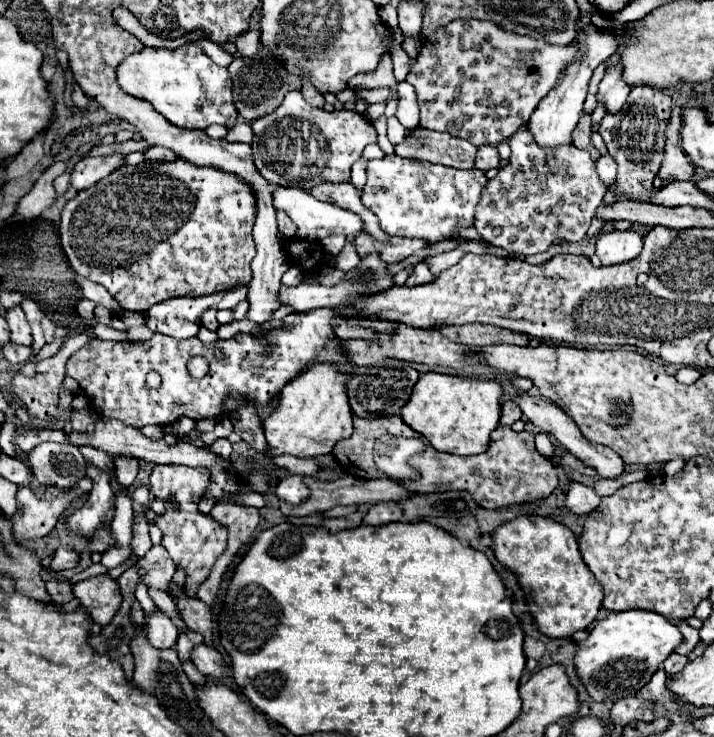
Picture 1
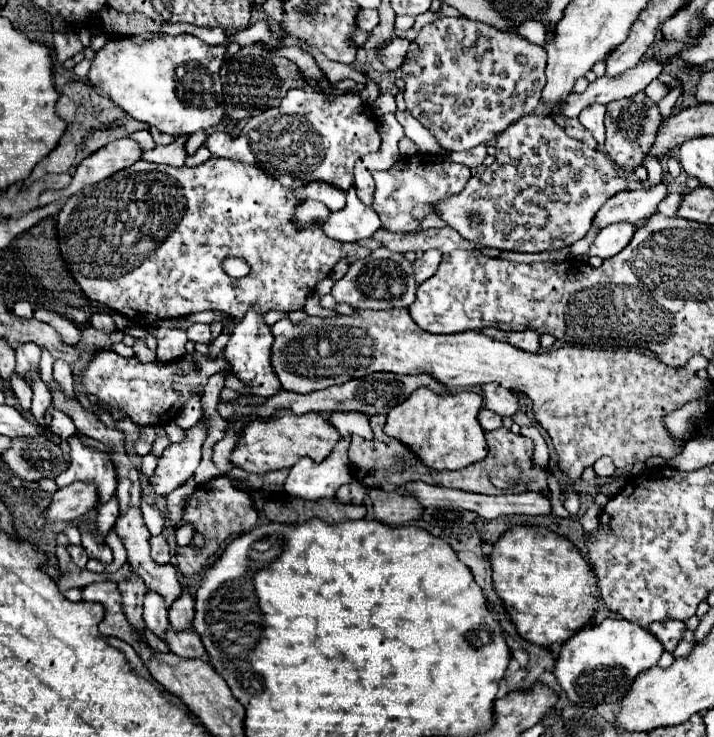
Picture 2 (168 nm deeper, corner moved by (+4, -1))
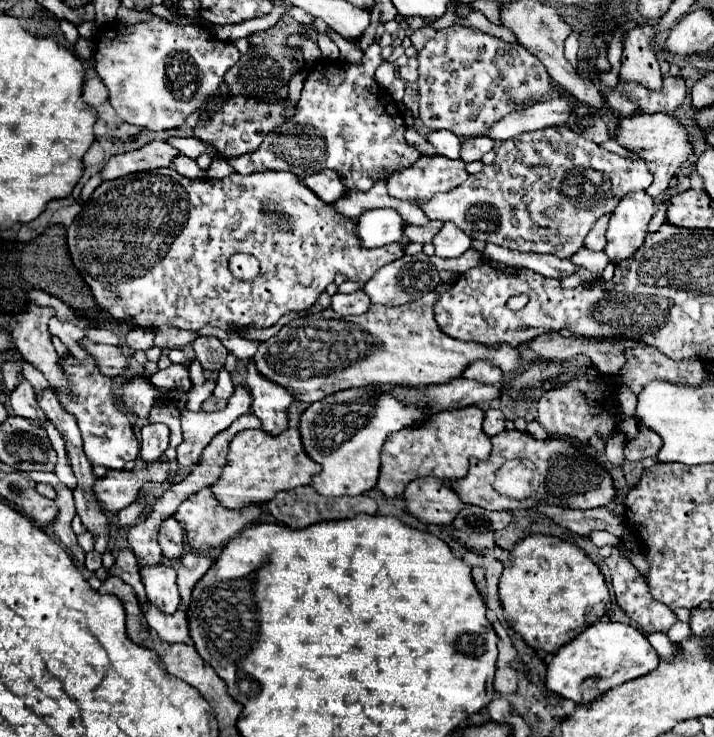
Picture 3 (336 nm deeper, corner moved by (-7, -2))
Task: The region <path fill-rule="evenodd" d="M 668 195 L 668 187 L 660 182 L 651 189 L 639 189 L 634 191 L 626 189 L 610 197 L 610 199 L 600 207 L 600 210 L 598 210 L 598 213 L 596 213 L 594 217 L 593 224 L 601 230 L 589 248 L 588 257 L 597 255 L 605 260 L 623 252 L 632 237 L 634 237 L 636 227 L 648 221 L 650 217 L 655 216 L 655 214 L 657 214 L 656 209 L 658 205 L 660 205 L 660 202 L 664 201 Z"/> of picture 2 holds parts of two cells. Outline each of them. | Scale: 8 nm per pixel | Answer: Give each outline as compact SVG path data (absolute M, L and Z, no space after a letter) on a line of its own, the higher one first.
M662 182L651 189L620 191L600 207L593 224L600 229L615 223L638 227L657 214L658 205L668 195L668 187Z
M615 223L601 228L589 248L589 256L601 257L603 260L615 257L626 249L630 243L636 227L630 224Z

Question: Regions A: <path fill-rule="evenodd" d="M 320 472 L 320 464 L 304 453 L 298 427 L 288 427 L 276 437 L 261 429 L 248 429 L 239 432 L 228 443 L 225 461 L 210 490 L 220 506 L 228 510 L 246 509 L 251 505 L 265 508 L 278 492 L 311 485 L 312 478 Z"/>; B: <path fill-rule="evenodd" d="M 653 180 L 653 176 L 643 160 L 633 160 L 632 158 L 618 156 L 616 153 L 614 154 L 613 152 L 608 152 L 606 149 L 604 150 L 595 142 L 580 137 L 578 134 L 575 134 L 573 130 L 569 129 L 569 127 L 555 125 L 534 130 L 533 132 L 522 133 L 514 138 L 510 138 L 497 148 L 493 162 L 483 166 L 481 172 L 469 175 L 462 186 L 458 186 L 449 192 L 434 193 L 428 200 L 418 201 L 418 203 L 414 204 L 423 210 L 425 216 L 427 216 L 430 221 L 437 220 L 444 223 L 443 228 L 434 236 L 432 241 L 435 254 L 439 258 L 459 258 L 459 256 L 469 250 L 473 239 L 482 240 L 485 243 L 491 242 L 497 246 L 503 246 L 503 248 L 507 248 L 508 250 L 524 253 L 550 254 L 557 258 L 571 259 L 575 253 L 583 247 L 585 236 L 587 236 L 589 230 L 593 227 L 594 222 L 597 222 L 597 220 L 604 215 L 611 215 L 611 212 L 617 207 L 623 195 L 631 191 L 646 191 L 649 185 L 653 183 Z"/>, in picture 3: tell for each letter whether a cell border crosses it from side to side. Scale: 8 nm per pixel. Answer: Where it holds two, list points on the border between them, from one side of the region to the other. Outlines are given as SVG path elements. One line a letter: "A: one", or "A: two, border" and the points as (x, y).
A: one
B: two, border (444, 223), (452, 221), (472, 238)

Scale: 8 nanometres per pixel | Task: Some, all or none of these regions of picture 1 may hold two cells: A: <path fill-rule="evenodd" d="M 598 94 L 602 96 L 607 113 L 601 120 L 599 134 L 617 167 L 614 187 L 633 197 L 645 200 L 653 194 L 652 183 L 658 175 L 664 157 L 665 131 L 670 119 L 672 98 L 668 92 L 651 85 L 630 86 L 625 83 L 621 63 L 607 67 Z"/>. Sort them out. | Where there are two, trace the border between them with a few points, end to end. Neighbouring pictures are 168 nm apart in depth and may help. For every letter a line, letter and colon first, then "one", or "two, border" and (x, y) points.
A: two, border (632, 86), (619, 110), (614, 113), (607, 113)

